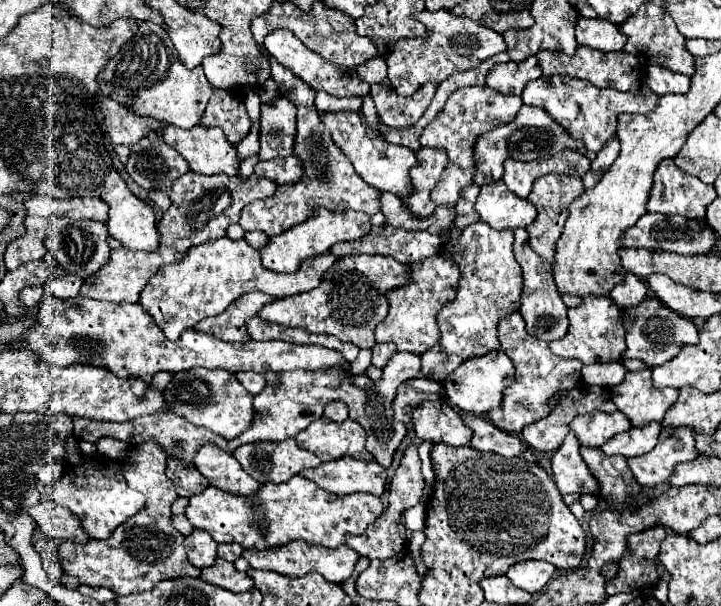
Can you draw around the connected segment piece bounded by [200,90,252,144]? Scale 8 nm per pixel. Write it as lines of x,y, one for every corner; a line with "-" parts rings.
214,90
206,106
200,126
218,126
224,130
230,144
238,144
252,126
252,120
244,108
244,102
234,98
230,92

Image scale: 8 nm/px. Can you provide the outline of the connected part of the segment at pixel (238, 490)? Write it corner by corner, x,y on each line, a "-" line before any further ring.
204,444
196,452
194,464
198,472
208,480
208,484
218,490
236,496
248,496
260,490
260,484
242,470
242,466
234,460
234,456
220,450
214,444

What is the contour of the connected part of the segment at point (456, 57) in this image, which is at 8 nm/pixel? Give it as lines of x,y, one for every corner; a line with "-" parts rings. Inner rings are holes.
422,10
414,14
414,18
426,26
426,36
424,38
400,38
386,58
388,78
398,94
404,94
404,96
414,94
426,82
438,84
450,74
476,68
486,58
506,50
504,38
498,32
486,26
476,26
470,18
454,16
450,10
436,10
436,12

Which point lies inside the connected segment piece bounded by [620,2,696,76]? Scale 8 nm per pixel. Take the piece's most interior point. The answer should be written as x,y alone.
652,37

